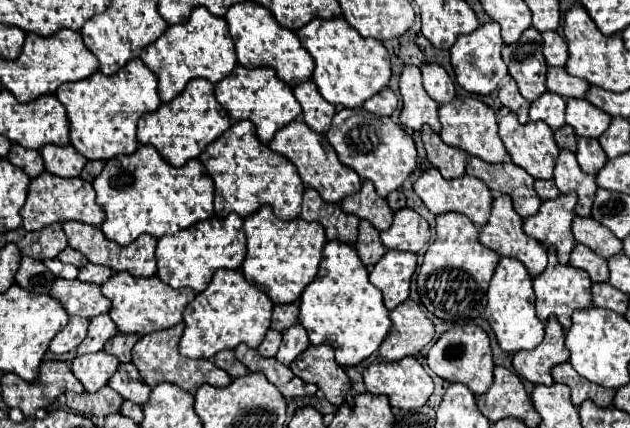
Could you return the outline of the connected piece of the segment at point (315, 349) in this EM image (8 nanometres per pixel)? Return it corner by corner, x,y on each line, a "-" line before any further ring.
309,345
293,363
291,363
291,371
297,373
297,377
301,377
305,383
315,383
323,393
325,399
333,405
341,405
341,403
351,403
353,399
353,391
351,391
351,381
345,375
345,371
337,365
335,361
335,351
329,345

